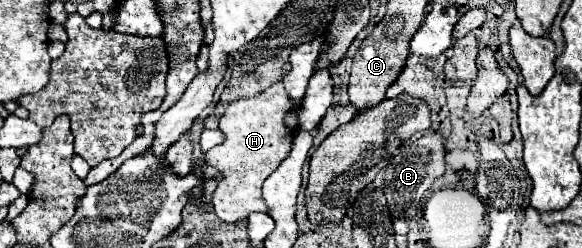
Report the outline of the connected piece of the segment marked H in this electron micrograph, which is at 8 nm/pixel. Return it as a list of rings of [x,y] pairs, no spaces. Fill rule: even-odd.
[[[282,82],[270,86],[254,98],[240,98],[232,102],[220,118],[220,130],[224,142],[206,152],[206,164],[216,168],[220,178],[212,194],[212,206],[220,220],[238,222],[252,212],[266,212],[262,200],[262,182],[278,168],[284,156],[288,156],[294,130],[286,128],[284,114],[292,102],[284,92]]]

